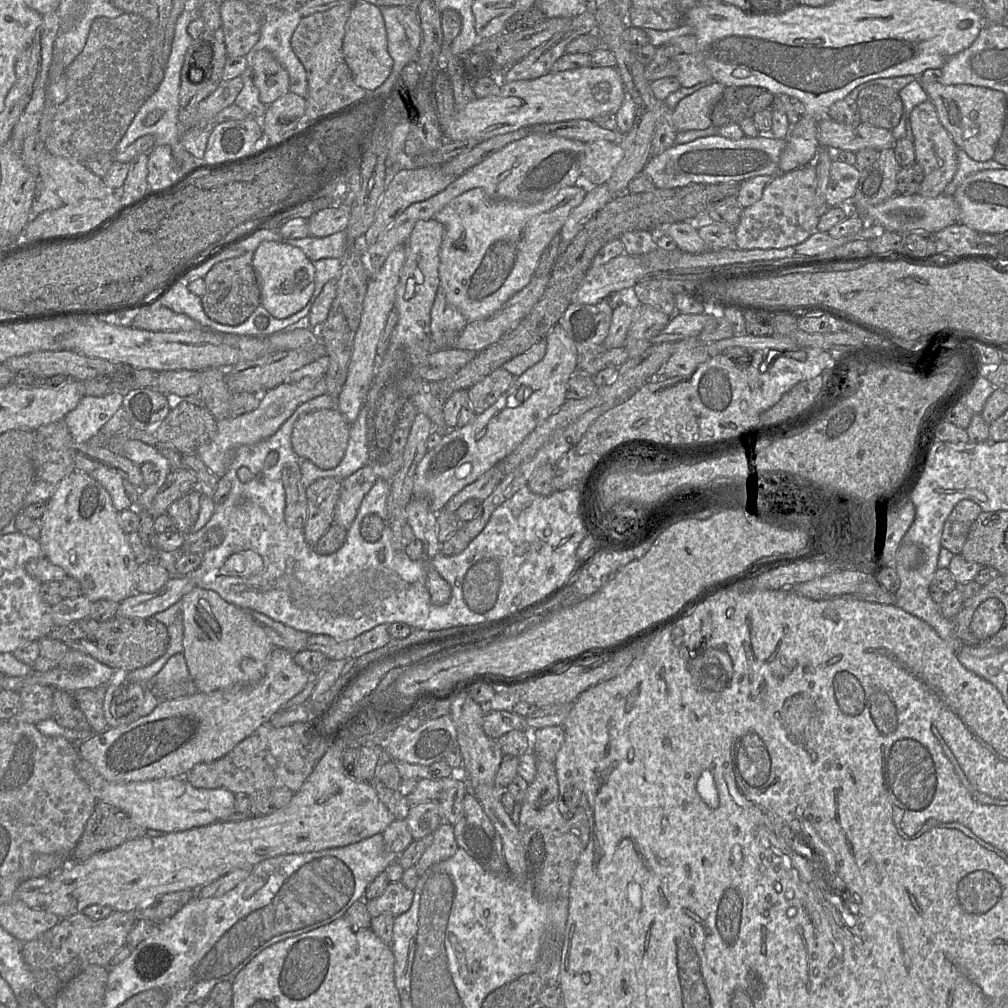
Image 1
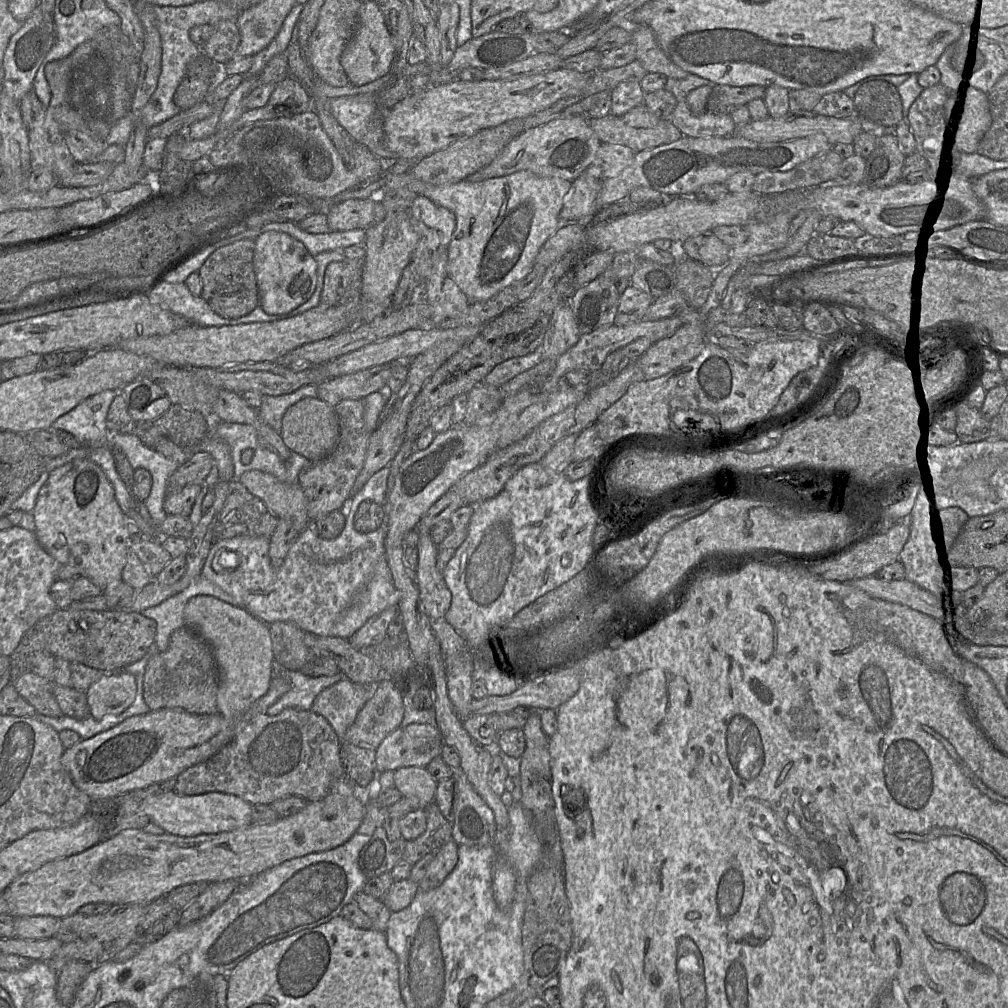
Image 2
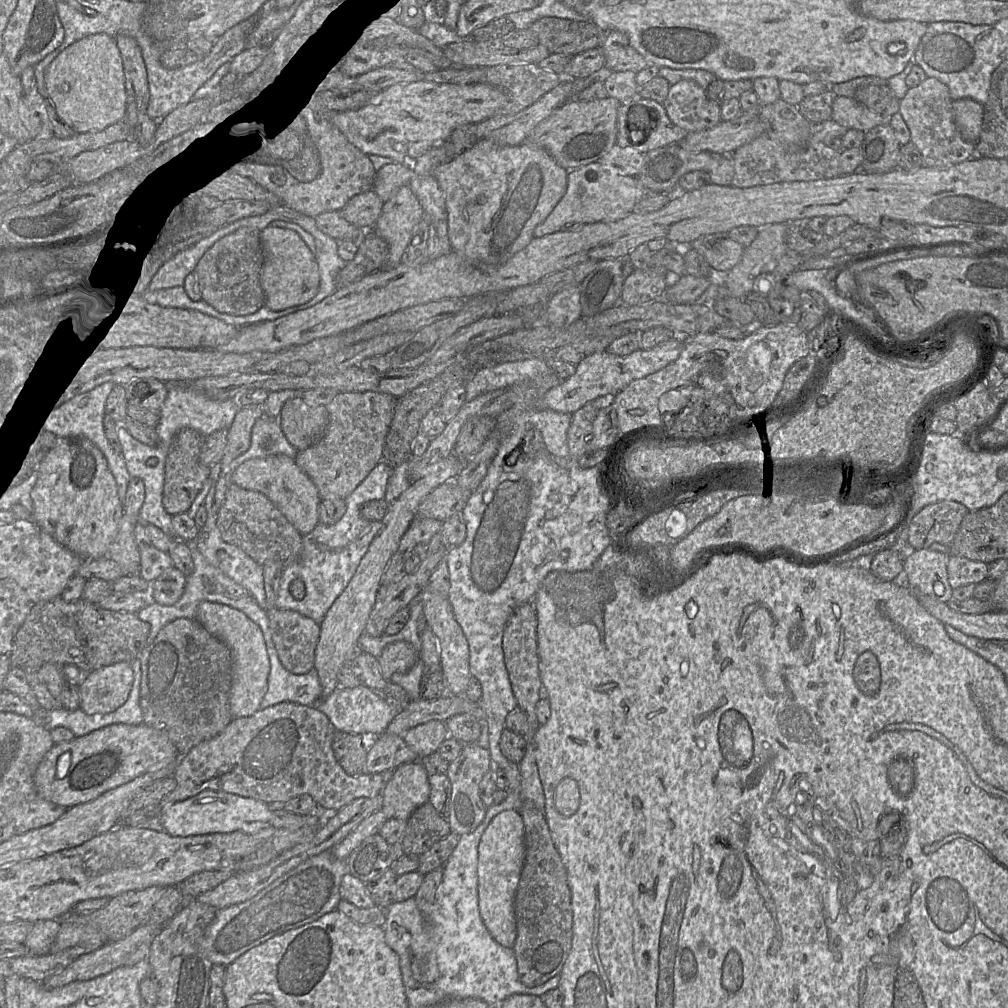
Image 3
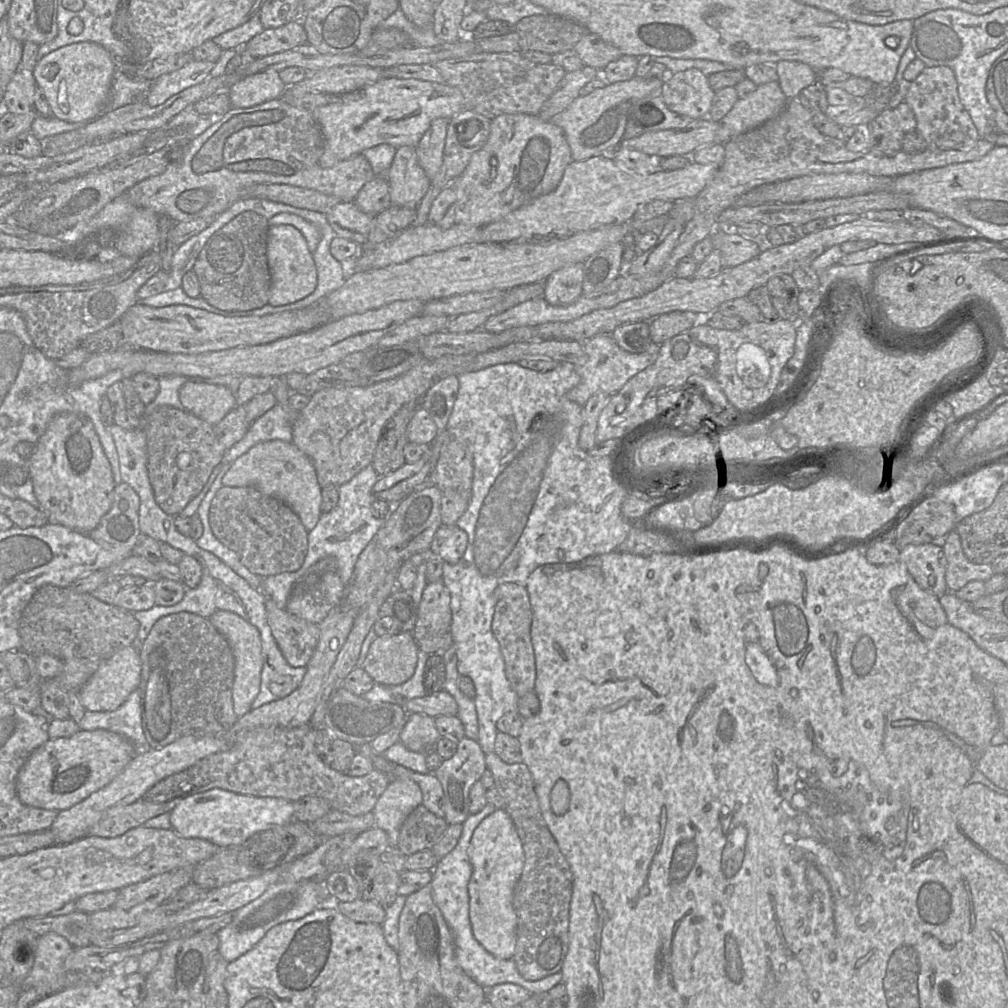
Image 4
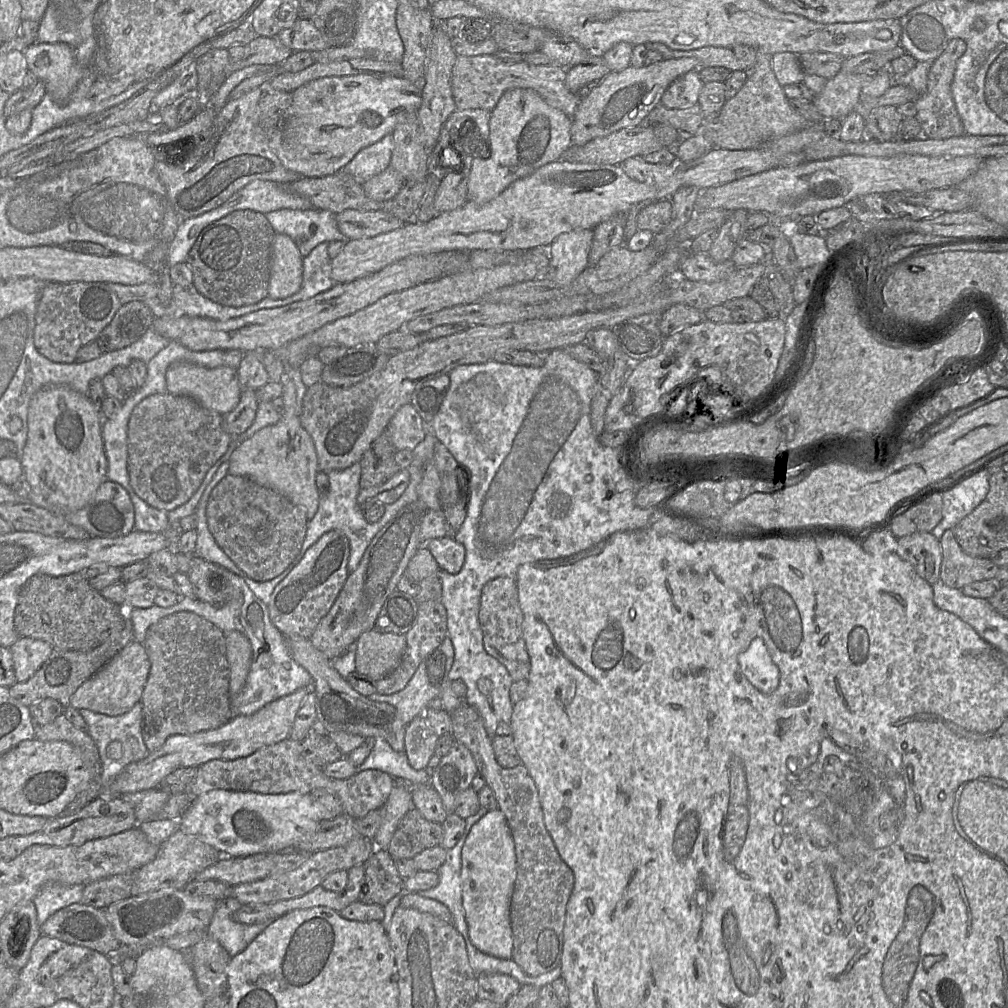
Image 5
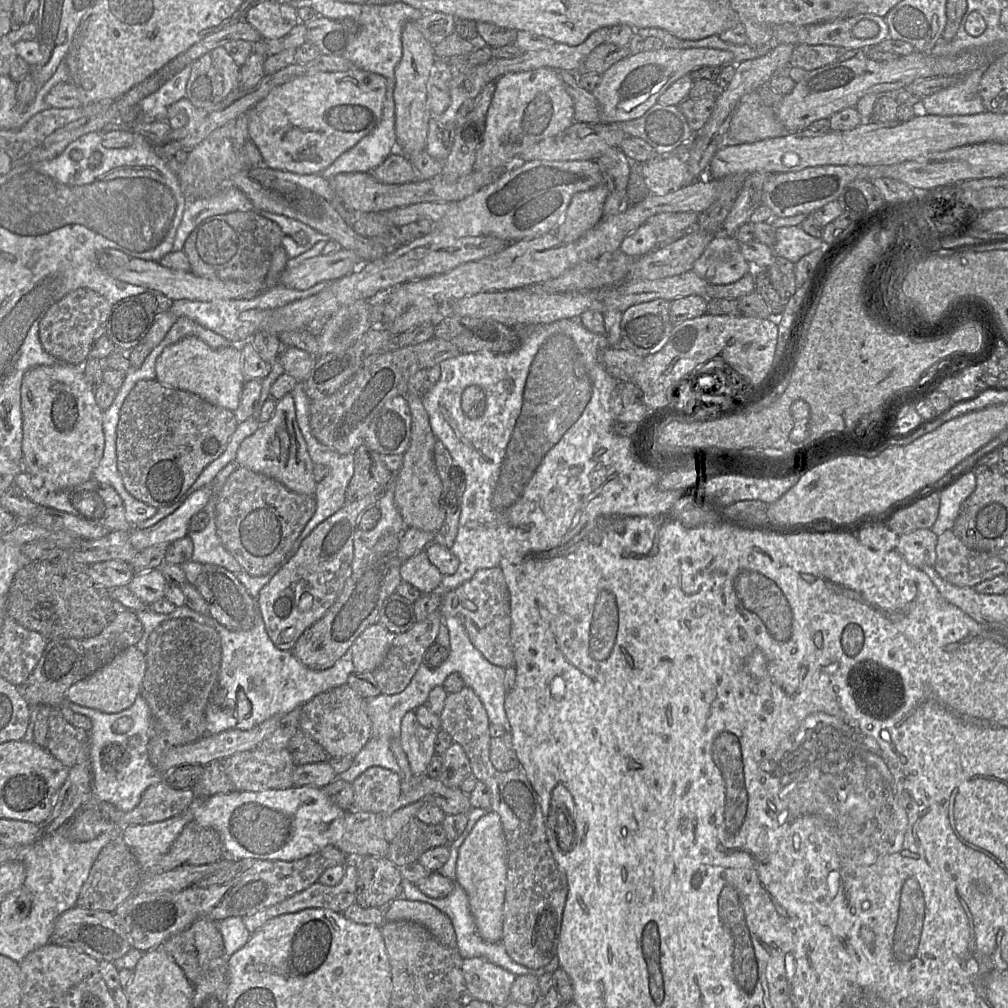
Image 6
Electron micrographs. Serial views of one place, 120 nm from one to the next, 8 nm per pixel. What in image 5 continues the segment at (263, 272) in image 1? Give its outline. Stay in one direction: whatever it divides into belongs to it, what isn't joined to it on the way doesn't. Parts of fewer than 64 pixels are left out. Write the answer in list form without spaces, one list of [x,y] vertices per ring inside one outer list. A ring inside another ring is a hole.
[[[276,233],[271,247],[268,297],[287,298],[303,283],[303,256],[286,234]]]

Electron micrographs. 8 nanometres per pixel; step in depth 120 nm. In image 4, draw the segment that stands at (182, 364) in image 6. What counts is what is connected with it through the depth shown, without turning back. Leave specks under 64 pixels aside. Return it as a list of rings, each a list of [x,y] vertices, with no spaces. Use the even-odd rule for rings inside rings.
[[[185,382],[179,390],[185,409],[210,425],[218,424],[236,406],[236,397],[225,386]]]

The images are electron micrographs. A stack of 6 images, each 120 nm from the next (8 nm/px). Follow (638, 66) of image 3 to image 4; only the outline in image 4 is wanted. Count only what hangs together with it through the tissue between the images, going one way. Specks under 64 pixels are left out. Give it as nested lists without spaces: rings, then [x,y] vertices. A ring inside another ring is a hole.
[[[597,34],[584,36],[573,48],[584,65],[602,71],[610,62],[618,60],[623,52],[603,41]]]

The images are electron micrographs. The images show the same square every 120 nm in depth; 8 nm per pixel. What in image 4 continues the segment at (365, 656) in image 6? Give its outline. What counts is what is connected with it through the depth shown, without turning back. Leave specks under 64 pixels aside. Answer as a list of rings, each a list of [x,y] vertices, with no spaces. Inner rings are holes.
[[[411,632],[378,636],[370,645],[362,668],[374,684],[400,685],[413,676],[418,651]]]

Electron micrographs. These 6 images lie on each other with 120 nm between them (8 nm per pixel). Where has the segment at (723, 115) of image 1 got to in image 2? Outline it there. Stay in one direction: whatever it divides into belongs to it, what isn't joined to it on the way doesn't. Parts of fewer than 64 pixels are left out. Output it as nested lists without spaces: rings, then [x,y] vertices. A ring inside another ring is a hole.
[[[715,84],[707,101],[706,110],[714,114],[730,114],[736,107],[747,105],[750,101],[760,98],[763,99],[765,88],[759,85],[748,86],[729,86]]]

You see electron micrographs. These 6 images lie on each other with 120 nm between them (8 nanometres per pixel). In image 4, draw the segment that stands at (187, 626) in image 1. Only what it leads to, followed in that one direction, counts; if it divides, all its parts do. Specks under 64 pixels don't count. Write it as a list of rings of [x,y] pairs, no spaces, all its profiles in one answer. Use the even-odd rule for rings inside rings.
[[[219,610],[209,618],[209,621],[215,629],[226,638],[234,656],[235,664],[232,701],[233,710],[236,716],[240,718],[252,710],[252,702],[260,691],[261,670],[263,667],[260,634],[255,626],[230,611]]]

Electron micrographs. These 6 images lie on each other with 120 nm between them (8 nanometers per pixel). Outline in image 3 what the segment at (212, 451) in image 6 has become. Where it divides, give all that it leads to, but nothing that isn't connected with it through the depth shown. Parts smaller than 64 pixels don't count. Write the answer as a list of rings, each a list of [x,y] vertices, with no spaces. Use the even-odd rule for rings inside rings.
[[[184,428],[176,433],[168,450],[165,461],[165,477],[162,503],[165,511],[174,516],[189,510],[192,502],[202,489],[210,474],[210,467],[199,461],[205,437],[193,429]]]

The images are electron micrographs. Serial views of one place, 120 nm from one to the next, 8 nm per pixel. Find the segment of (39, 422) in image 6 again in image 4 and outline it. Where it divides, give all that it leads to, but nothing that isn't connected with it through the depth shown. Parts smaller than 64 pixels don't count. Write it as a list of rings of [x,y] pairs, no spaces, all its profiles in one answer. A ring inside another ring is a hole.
[[[60,413],[48,424],[27,461],[33,493],[49,524],[89,534],[111,508],[116,486],[110,463],[89,418]]]

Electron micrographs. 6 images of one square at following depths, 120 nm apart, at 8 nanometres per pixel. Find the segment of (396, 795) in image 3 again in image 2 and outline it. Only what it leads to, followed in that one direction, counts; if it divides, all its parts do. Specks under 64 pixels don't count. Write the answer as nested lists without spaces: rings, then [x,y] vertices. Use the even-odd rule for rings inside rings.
[[[407,766],[394,772],[394,785],[402,797],[416,797],[419,808],[425,808],[433,802],[437,786],[436,780],[426,767]]]

